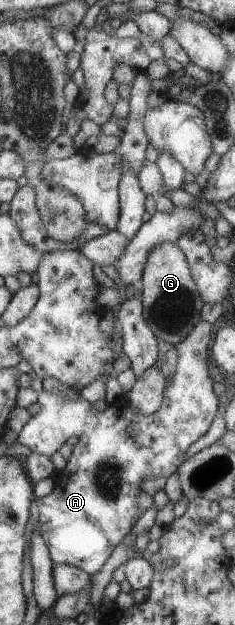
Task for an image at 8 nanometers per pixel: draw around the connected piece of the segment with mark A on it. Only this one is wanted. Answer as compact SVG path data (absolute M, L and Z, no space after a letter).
M201 321L188 333L188 338L185 341L182 341L179 345L176 345L175 348L178 350L178 364L176 365L176 371L173 376L166 378L166 384L164 385L164 391L162 391L162 406L157 414L144 415L144 413L138 413L134 407L130 407L128 399L124 395L121 395L113 404L109 406L104 411L99 411L95 408L94 403L86 401L81 395L81 391L70 387L72 391L68 393L68 397L64 397L62 393L47 393L42 391L37 393L38 400L40 404L40 412L35 416L31 417L30 421L22 427L22 431L18 433L17 443L20 443L28 447L33 453L36 454L46 454L46 455L55 455L59 448L66 442L70 437L78 437L78 443L74 447L74 452L69 461L64 464L64 477L65 479L58 479L58 485L54 487L52 493L46 495L46 497L36 498L36 503L38 503L38 509L40 510L40 532L44 542L48 545L49 555L52 559L52 562L56 565L72 565L82 569L85 573L88 573L90 576L94 576L103 566L106 564L107 560L112 555L116 546L118 546L124 537L132 531L136 520L143 514L137 506L137 500L139 498L139 492L143 491L140 487L142 483L142 477L164 477L168 479L171 475L176 473L180 468L180 465L186 461L186 451L188 447L200 439L202 435L205 435L206 432L210 429L216 413L218 413L218 396L214 393L214 379L210 377L210 365L213 365L211 359L211 345L214 339L214 334L217 330L217 326L207 323L206 321Z

